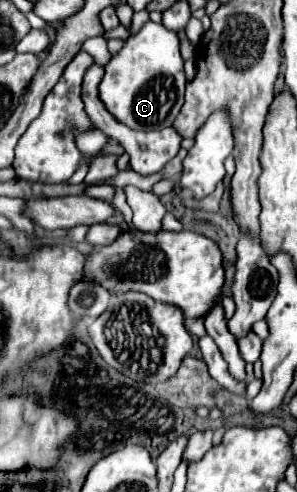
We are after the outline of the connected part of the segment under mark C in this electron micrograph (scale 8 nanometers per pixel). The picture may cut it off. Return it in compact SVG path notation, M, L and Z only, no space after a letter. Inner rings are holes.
M147 22L135 36L125 40L119 54L105 66L99 98L105 108L133 130L159 130L173 124L185 102L185 72L179 52L179 36L163 24Z

